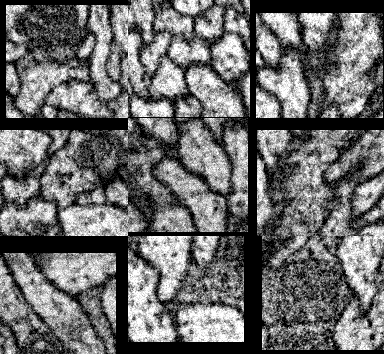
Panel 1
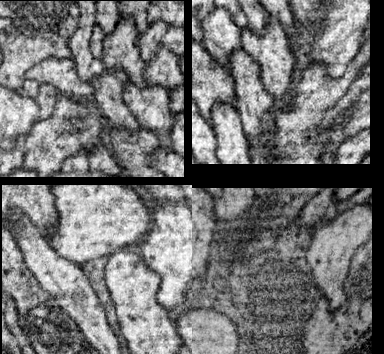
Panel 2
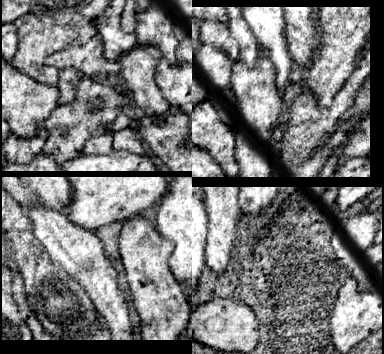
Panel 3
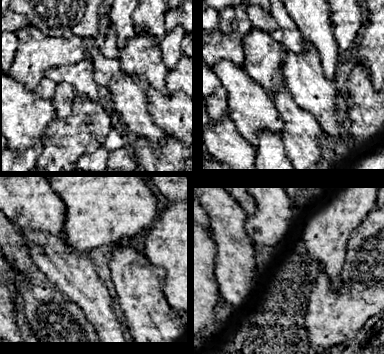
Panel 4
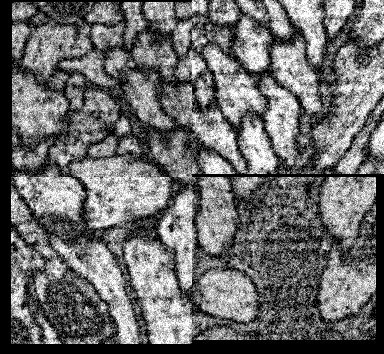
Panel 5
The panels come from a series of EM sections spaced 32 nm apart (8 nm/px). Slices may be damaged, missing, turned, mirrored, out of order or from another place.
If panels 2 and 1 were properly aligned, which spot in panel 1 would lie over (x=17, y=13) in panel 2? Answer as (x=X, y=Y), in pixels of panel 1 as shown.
(x=34, y=40)

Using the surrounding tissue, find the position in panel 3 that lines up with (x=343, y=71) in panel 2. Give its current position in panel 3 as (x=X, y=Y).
(x=330, y=104)

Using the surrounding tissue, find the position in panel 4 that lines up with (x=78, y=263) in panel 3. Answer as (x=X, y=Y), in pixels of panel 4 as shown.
(x=73, y=285)

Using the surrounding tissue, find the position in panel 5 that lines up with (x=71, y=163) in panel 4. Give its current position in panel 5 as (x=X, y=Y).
(x=82, y=153)

